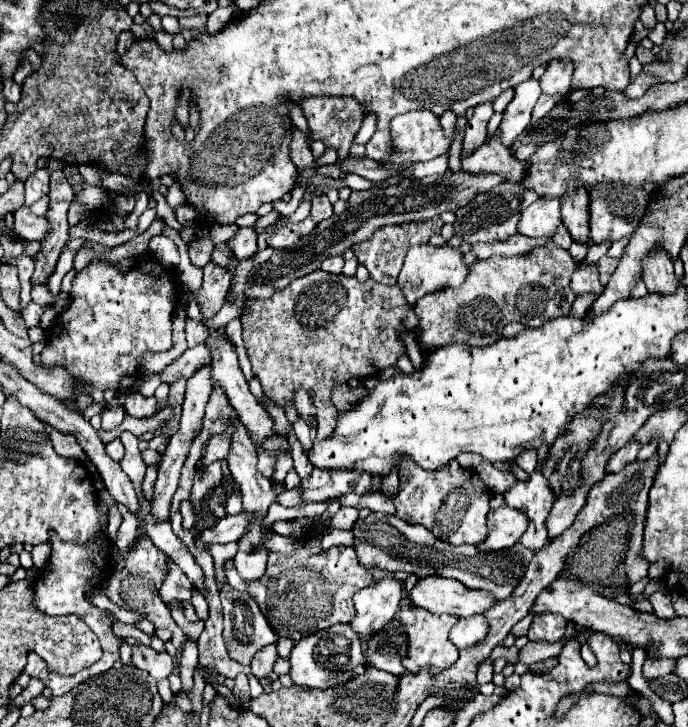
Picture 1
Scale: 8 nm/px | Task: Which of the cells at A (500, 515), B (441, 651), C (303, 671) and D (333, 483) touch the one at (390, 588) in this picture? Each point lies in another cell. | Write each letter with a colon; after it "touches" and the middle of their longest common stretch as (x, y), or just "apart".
A: apart
B: touches (397, 612)
C: touches (354, 632)
D: apart

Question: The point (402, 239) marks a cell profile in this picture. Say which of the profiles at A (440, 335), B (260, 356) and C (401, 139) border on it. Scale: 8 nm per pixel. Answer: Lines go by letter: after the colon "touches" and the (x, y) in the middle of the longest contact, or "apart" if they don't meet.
A: apart
B: touches (382, 283)
C: apart

